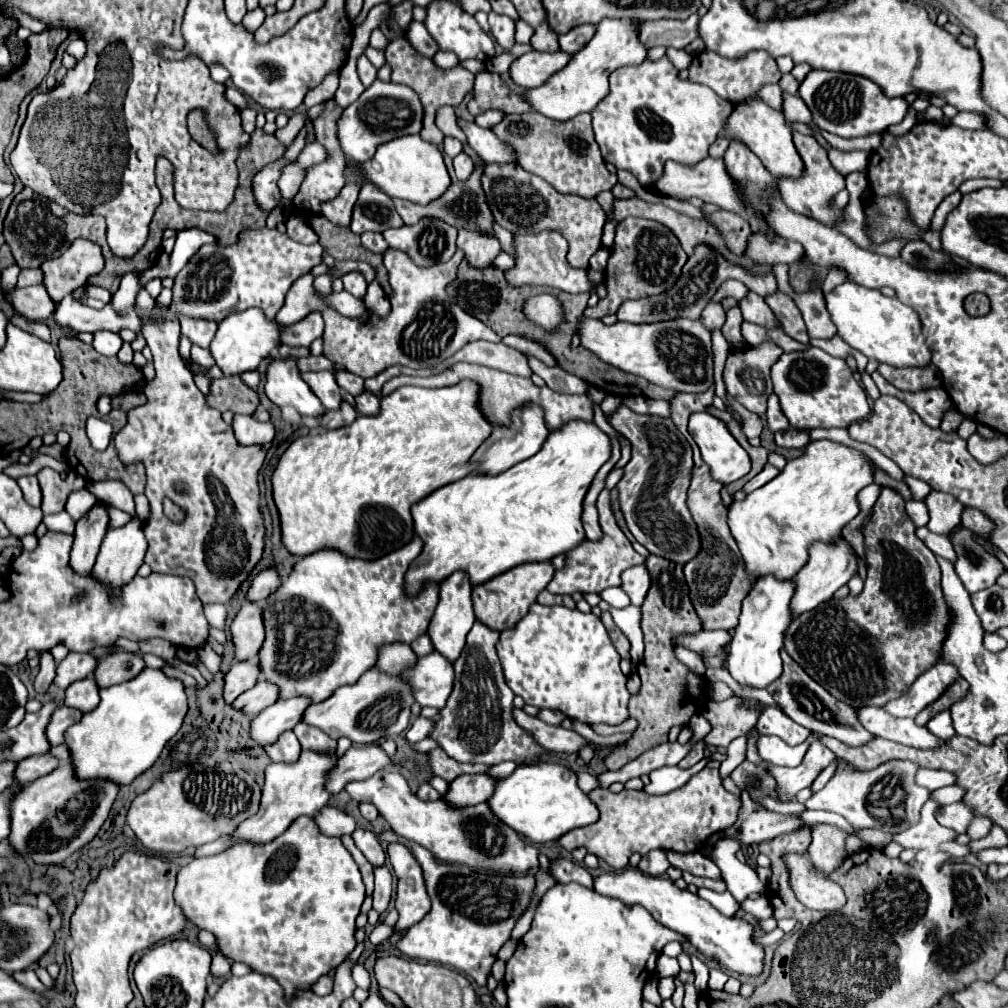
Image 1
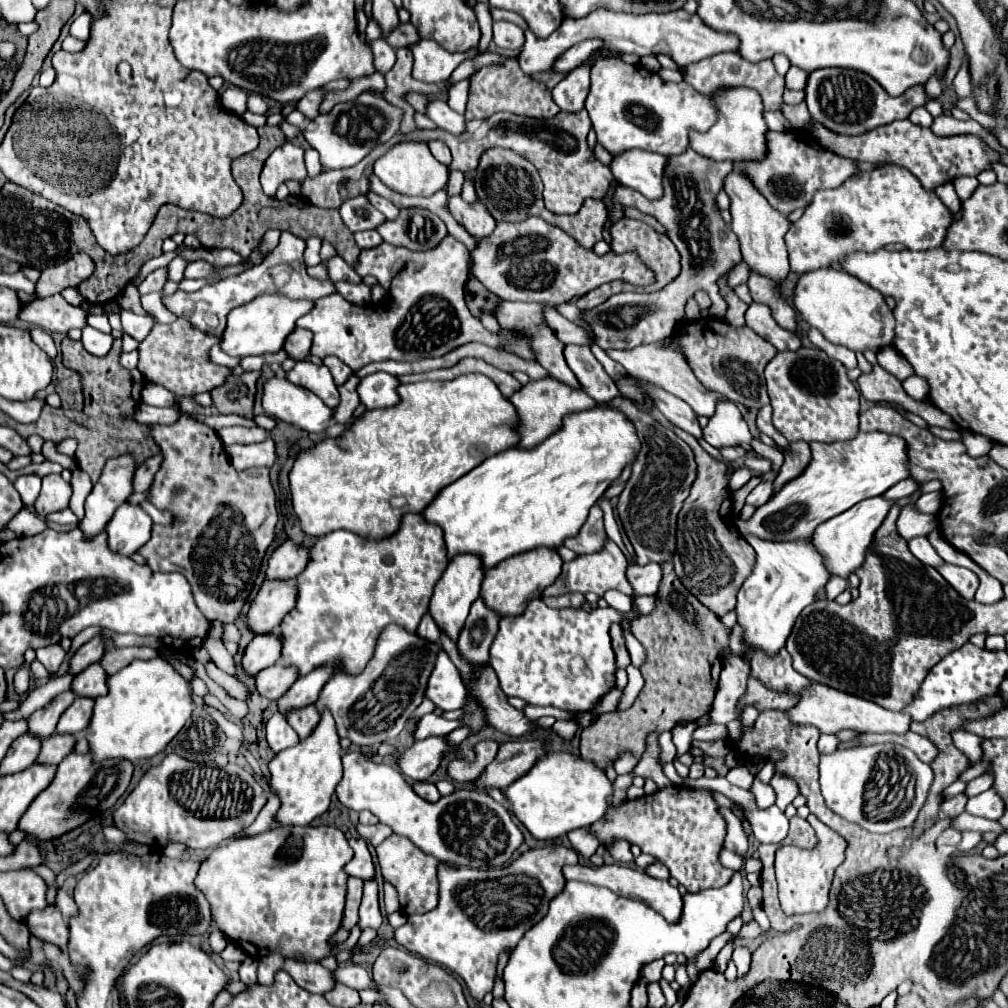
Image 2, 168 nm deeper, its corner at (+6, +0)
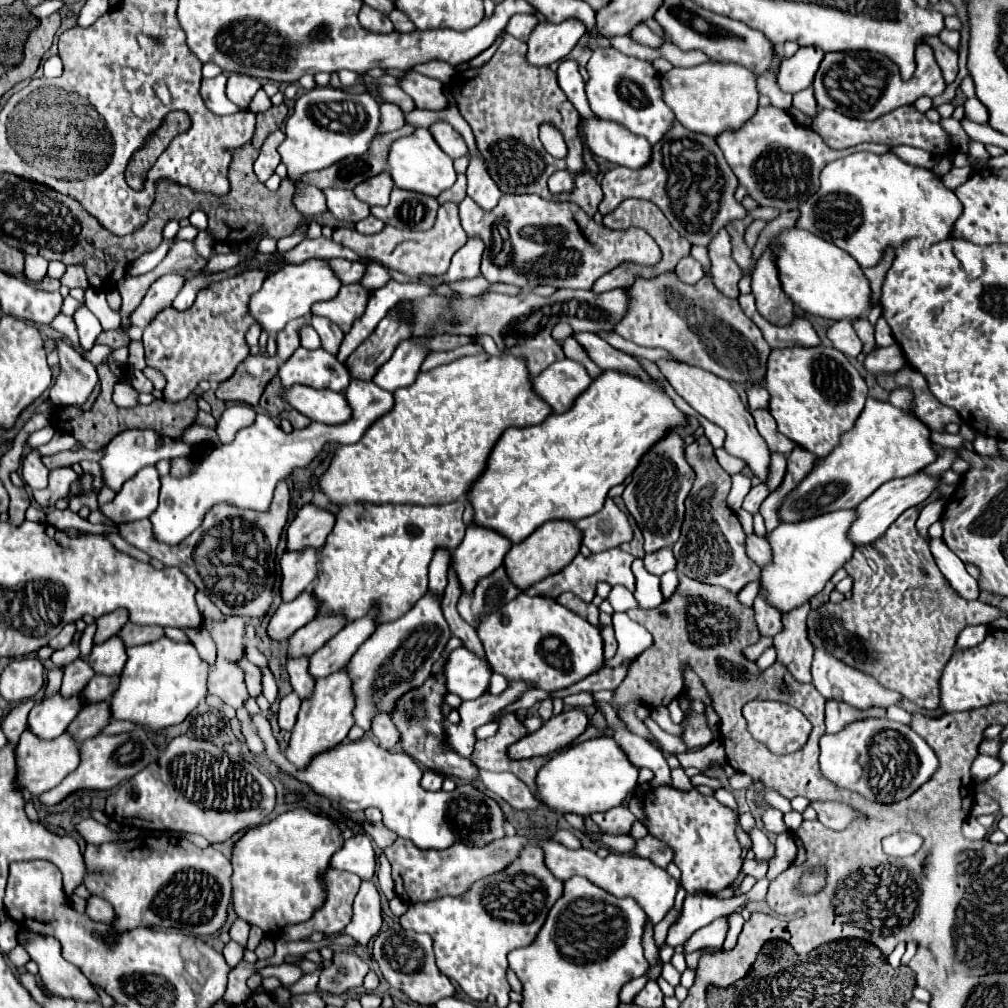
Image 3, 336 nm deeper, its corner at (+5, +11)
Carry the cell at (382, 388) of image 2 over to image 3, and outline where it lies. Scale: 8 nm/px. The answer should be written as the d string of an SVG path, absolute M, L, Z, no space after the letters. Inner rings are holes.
M405 339L403 343L399 343L385 367L379 367L373 377L375 383L379 383L379 387L383 387L385 391L397 391L399 387L411 385L417 379L421 363L429 353L429 347L415 343L415 339Z

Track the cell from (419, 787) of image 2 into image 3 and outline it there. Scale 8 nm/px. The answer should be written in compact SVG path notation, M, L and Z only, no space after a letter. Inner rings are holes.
M423 771L423 779L421 779L421 787L427 791L441 791L441 783L443 777L435 771Z

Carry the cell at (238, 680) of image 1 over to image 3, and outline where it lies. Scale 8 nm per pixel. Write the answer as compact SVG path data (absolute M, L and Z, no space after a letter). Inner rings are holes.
M303 591L289 603L283 603L269 621L267 633L275 641L283 641L309 623L319 613L319 599L313 591Z

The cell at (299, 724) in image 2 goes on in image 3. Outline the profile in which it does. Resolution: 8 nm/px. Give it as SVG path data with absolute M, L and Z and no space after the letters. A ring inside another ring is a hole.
M297 657L297 659L289 659L287 661L287 671L291 677L291 685L293 691L305 699L307 695L311 695L311 685L315 683L315 679L309 673L309 657Z

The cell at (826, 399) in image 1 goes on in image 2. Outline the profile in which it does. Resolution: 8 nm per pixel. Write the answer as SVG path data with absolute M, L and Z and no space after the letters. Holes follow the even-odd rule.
M800 348L796 352L778 352L764 368L772 422L788 442L836 442L858 434L860 392L846 376L842 362L830 360L820 348Z

